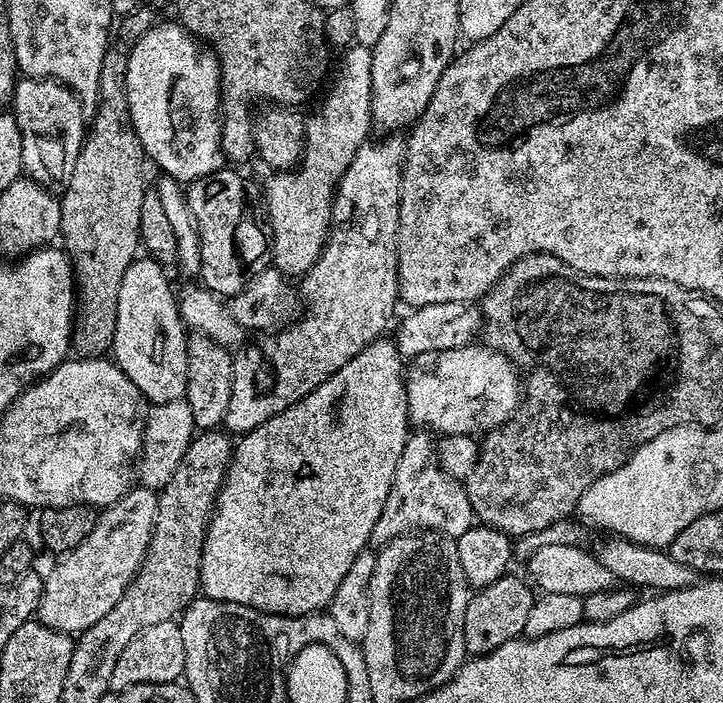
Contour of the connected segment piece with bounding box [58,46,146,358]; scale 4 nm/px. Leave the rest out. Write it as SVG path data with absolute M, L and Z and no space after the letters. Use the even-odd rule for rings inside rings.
M116 46L109 47L106 58L102 58L102 74L98 74L98 98L86 128L84 143L80 145L70 182L58 196L62 214L59 239L72 262L76 285L71 351L80 358L100 358L111 349L118 318L118 286L122 286L122 274L126 274L126 266L137 259L138 249L141 247L140 215L146 191L146 157L142 142L138 142L138 134L130 122L130 106L126 98L127 65L127 51Z

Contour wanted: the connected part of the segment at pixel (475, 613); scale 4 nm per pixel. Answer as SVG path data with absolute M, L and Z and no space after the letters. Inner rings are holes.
M506 574L498 578L498 582L477 588L469 595L464 623L466 653L469 657L485 656L498 650L498 646L506 646L506 642L519 640L524 636L526 618L530 618L532 609L534 588L527 579L519 580L512 575Z

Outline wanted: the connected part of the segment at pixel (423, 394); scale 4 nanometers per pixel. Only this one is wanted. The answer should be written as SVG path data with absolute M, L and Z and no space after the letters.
M484 342L411 357L404 385L409 421L440 436L479 437L493 432L515 414L522 399L522 377L516 365Z

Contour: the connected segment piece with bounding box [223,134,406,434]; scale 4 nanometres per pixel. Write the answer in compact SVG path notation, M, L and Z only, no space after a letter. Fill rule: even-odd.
M388 134L385 140L372 138L365 142L354 154L346 174L340 180L340 187L336 189L334 197L335 203L352 204L352 212L356 217L345 224L337 223L329 231L318 262L314 262L314 266L299 281L298 292L302 297L303 307L304 304L308 307L304 317L302 312L299 319L273 331L273 336L266 337L261 344L245 343L239 349L241 352L237 351L233 355L230 406L226 406L223 423L229 433L243 434L254 430L262 422L266 422L266 418L274 418L274 414L286 410L291 404L310 394L310 390L326 382L330 374L342 370L342 366L346 366L350 358L381 339L387 333L384 331L387 330L388 323L389 328L393 323L392 315L400 300L396 235L400 229L400 169L404 166L406 144L401 137L399 140L392 135L396 134Z

